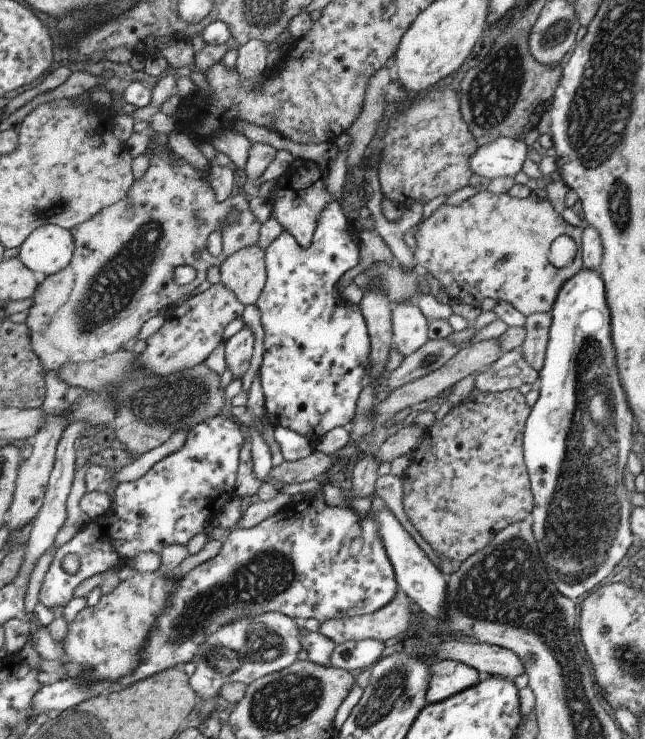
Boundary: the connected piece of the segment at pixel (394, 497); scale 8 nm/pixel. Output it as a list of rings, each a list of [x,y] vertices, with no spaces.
[[[388,473],[383,476],[379,476],[374,483],[374,492],[376,497],[384,501],[388,509],[392,511],[396,519],[402,524],[402,527],[410,533],[414,541],[420,546],[420,549],[426,553],[432,563],[440,568],[439,558],[433,548],[422,538],[421,534],[418,534],[418,530],[414,528],[414,525],[408,520],[407,514],[404,510],[403,504],[403,474],[392,475]]]

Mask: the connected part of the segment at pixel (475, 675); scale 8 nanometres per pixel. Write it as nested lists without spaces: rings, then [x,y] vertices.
[[[452,659],[436,660],[431,664],[431,679],[427,688],[427,701],[439,703],[476,686],[482,676],[470,665]]]

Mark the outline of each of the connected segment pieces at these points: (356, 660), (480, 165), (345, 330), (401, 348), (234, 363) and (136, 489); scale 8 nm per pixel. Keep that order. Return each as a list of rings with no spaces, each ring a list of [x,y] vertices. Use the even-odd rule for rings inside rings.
[[[375,638],[348,641],[337,644],[331,656],[330,666],[347,670],[365,670],[388,651],[386,641]]]
[[[500,137],[491,143],[478,146],[469,158],[469,167],[473,174],[486,180],[499,176],[514,176],[522,168],[527,154],[524,140]]]
[[[334,200],[323,210],[313,237],[306,247],[296,242],[295,236],[283,228],[280,236],[265,248],[265,267],[267,270],[267,281],[262,289],[255,305],[261,312],[261,324],[264,330],[264,354],[261,364],[260,376],[261,386],[265,396],[265,418],[274,426],[283,426],[297,432],[300,436],[305,436],[310,442],[315,443],[320,440],[326,432],[337,426],[349,427],[355,417],[357,400],[360,396],[367,376],[367,361],[371,352],[371,338],[367,329],[367,322],[360,310],[359,304],[350,304],[342,299],[342,294],[338,289],[338,282],[345,272],[352,270],[359,263],[359,237],[358,231],[352,227],[347,216],[342,212],[338,200]]]
[[[412,300],[392,308],[392,344],[403,357],[409,357],[429,339],[426,319]]]
[[[244,324],[244,328],[226,340],[225,344],[225,362],[228,370],[232,372],[234,380],[244,378],[244,374],[250,366],[252,352],[254,352],[254,335]]]
[[[218,413],[216,416],[210,417],[205,421],[199,422],[197,425],[194,425],[188,431],[188,438],[185,440],[185,443],[182,448],[178,451],[173,452],[163,458],[162,460],[158,461],[157,463],[153,464],[150,469],[148,469],[138,480],[136,481],[126,481],[121,482],[111,496],[111,503],[109,509],[100,516],[97,516],[93,520],[90,520],[84,525],[73,537],[70,541],[66,542],[63,546],[61,546],[56,552],[49,569],[45,575],[43,584],[41,586],[42,593],[41,593],[41,601],[43,602],[46,608],[58,608],[58,606],[65,607],[70,600],[74,597],[74,592],[76,592],[76,588],[84,582],[84,580],[88,580],[88,578],[92,578],[95,574],[100,574],[101,572],[105,572],[108,568],[116,568],[117,566],[123,566],[126,564],[126,561],[130,559],[134,559],[138,555],[142,553],[150,553],[150,552],[158,552],[161,553],[164,548],[168,545],[180,545],[185,546],[188,544],[188,541],[193,536],[196,536],[199,532],[205,530],[204,526],[208,522],[210,522],[211,518],[216,518],[215,515],[217,510],[222,508],[227,502],[230,502],[230,499],[234,498],[235,496],[235,486],[237,481],[237,472],[239,469],[239,452],[242,450],[246,442],[246,432],[244,432],[241,424],[232,421],[232,419],[226,417],[226,415],[222,413]],[[69,552],[74,552],[74,554],[78,554],[80,556],[80,567],[74,574],[69,574],[64,570],[62,567],[62,559],[66,554]]]

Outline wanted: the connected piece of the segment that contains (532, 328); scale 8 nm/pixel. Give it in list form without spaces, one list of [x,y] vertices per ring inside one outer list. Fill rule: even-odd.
[[[550,311],[532,313],[526,317],[525,329],[527,333],[521,350],[524,358],[538,374],[542,370],[547,353],[551,320]]]

